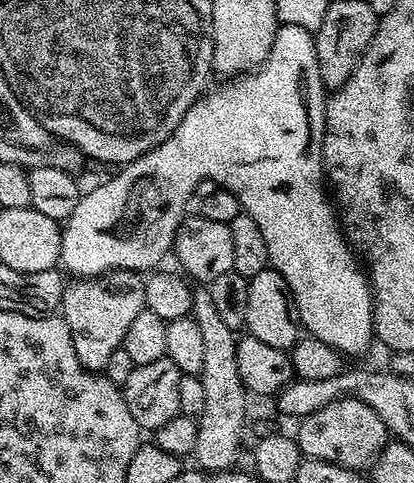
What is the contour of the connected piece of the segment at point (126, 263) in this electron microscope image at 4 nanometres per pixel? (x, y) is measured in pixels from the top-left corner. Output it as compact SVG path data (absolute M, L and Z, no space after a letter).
M288 23L282 24L278 33L275 35L275 40L273 41L273 49L269 49L269 55L265 57L263 64L256 67L253 73L244 73L238 77L232 78L230 81L223 81L220 87L212 86L210 90L206 93L200 95L199 99L196 100L195 104L190 107L185 113L185 117L181 117L181 121L177 125L177 129L173 129L173 133L169 137L165 137L163 143L159 143L153 149L149 149L141 157L137 157L132 161L132 163L122 164L118 168L119 171L116 173L112 179L107 179L104 183L99 184L97 187L93 188L91 192L80 194L79 204L77 209L73 209L73 213L68 217L68 219L62 224L63 228L63 240L61 241L61 263L68 272L72 271L72 276L75 277L94 277L96 275L103 275L106 271L138 271L140 273L150 272L152 269L158 268L159 263L162 261L166 255L172 250L175 241L175 232L179 230L179 224L183 222L185 218L185 212L183 210L187 207L187 202L191 199L191 194L198 189L199 183L203 183L206 179L212 179L212 184L218 185L222 190L233 193L233 197L237 197L242 214L253 217L253 221L257 221L257 226L261 228L261 233L265 236L265 245L269 249L269 264L277 273L281 273L281 277L285 277L285 285L289 285L289 289L293 293L293 301L297 305L297 313L299 314L299 322L301 324L302 330L306 332L308 336L312 339L320 339L325 341L325 345L333 345L333 349L337 349L345 357L351 357L351 355L359 355L363 350L366 349L370 343L373 343L373 336L375 333L375 322L373 321L373 313L375 312L375 300L371 294L371 285L369 282L369 275L366 270L361 266L360 260L357 258L356 252L353 250L350 243L347 242L347 236L343 234L342 226L339 222L339 216L337 214L336 208L333 206L332 200L329 198L328 188L325 186L325 168L323 165L323 134L325 133L325 113L327 112L327 101L328 96L325 94L325 88L323 82L321 81L321 73L317 69L317 53L315 52L315 36L312 32L307 31L303 27L298 27L297 25L289 25Z

